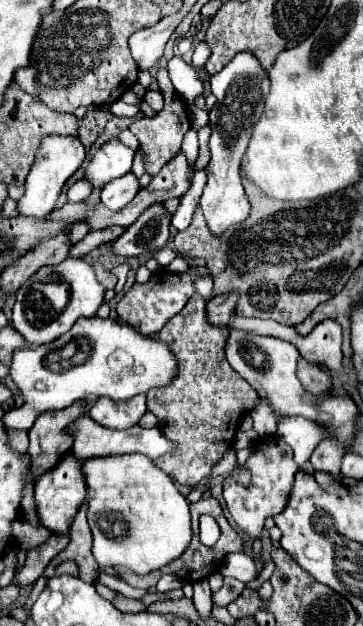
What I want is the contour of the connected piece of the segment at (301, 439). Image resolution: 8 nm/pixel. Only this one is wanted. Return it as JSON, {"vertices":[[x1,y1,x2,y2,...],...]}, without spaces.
{"vertices":[[285,416,283,420,279,420,277,436,293,448,295,462,299,466,303,466,311,458,317,444,323,442,325,438,329,438,329,430,325,430,317,422,313,424,313,420,305,420,301,416]]}

